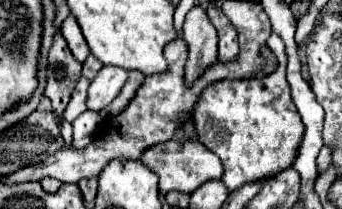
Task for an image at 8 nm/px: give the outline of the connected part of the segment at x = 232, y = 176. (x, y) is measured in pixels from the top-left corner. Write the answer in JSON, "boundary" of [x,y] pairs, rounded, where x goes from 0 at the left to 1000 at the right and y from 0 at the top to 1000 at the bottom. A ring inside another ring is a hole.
{"boundary":[[[813,167],[784,187],[784,225],[813,287],[801,349],[743,378],[684,378],[614,397],[579,464],[561,569],[579,675],[649,761],[655,885],[690,914],[725,866],[795,847],[854,789],[883,675],[889,598],[860,522],[848,407],[836,388],[836,234]]]}

